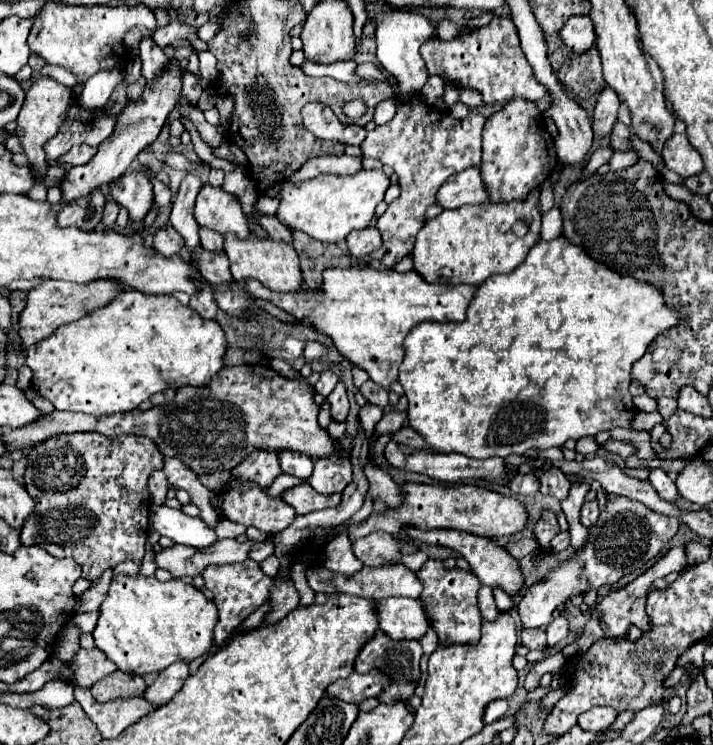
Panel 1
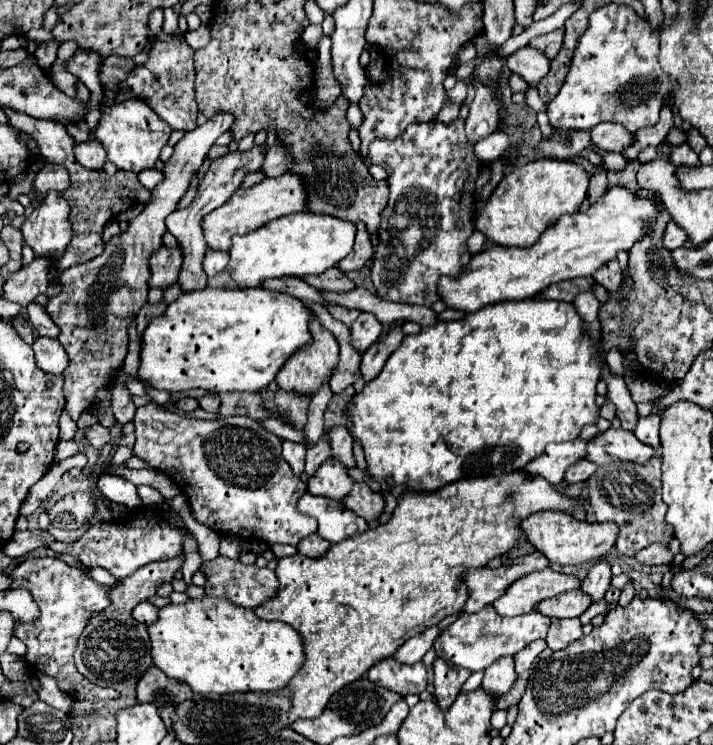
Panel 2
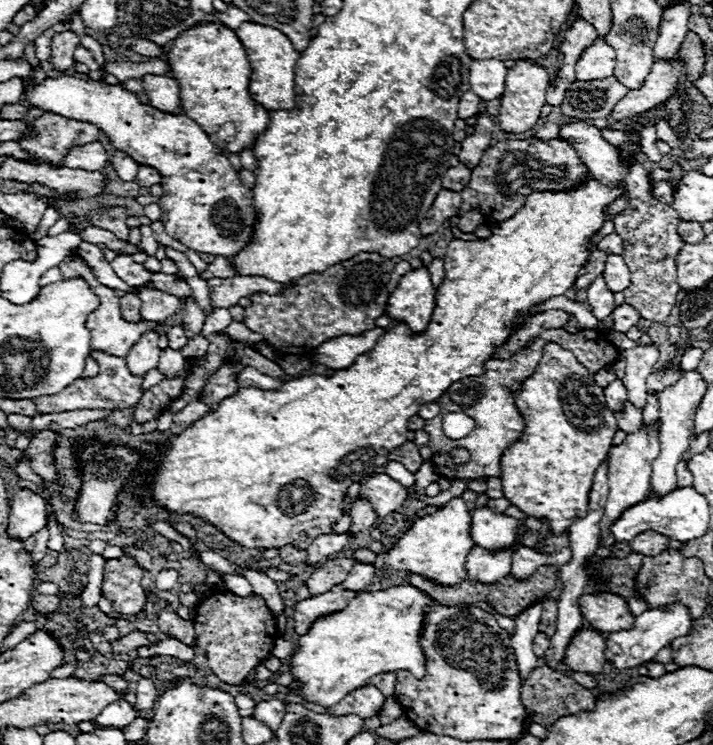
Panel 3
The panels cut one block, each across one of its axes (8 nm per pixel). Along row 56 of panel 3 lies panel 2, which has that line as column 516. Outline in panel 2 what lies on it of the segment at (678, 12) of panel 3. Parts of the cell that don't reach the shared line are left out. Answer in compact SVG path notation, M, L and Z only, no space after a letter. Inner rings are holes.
M540 640L540 642L532 642L532 646L526 646L524 650L520 650L520 654L516 654L516 672L522 674L531 669L536 656L546 648L546 642Z

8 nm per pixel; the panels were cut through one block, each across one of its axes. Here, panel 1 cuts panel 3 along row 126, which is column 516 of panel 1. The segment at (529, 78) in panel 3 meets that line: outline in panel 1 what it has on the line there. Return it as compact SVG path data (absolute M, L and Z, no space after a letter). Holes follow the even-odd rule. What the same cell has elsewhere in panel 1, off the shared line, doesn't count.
M408 482L402 488L404 502L398 508L386 508L380 514L370 514L364 522L350 524L348 536L350 540L364 538L376 530L398 534L402 528L414 526L420 530L436 530L436 528L452 528L464 530L478 536L506 536L516 534L526 526L526 508L512 496L504 496L498 492L490 492L472 484L456 484L456 486L432 486L432 484L414 484Z

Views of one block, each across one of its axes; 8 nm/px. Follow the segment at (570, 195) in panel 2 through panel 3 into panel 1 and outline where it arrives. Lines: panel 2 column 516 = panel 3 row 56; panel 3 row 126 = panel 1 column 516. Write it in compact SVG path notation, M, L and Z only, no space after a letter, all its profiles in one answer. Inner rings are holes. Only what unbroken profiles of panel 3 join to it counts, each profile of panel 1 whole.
M532 190L524 202L512 202L508 206L492 206L484 202L480 206L462 206L460 210L444 210L436 218L428 220L414 240L410 254L414 270L426 282L442 284L472 284L480 286L492 274L512 272L528 254L528 250L540 240L540 190ZM516 222L524 224L524 232L516 234L512 228Z

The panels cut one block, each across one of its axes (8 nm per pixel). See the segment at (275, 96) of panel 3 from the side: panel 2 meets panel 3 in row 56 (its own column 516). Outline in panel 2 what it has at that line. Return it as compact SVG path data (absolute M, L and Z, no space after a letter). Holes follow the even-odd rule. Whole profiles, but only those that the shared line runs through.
M614 186L586 212L560 216L530 248L488 244L470 258L470 264L464 266L460 278L440 278L440 298L448 308L476 312L492 302L532 298L540 294L540 290L546 290L546 286L562 280L592 276L604 262L616 258L620 250L630 250L656 216L658 210L652 200L638 198L622 186Z

